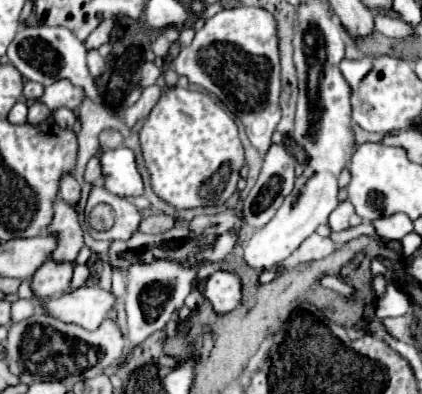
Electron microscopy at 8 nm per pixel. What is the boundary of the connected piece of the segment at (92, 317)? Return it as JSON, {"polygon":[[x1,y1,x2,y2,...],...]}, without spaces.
{"polygon":[[80,287,46,299,42,303,42,309,64,323,76,323,88,331,94,331,100,327,104,317,108,317,112,305,112,293,102,291,100,287]]}

